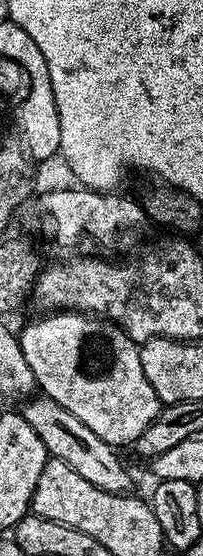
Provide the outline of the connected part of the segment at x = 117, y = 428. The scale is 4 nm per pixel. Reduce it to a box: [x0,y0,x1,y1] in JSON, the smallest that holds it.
[20,313,160,449]

